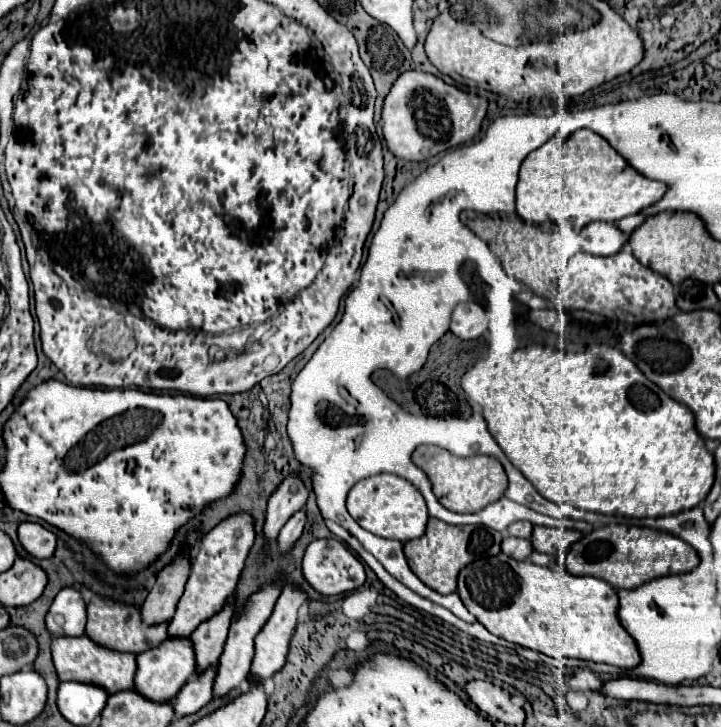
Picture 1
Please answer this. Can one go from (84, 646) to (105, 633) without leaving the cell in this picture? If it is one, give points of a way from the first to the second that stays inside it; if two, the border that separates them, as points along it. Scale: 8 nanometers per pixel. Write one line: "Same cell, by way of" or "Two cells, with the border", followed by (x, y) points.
Two cells, with the border (85, 633), (92, 637), (93, 640), (96, 640), (97, 644), (105, 645), (107, 648), (117, 649), (119, 652), (132, 652), (137, 653), (138, 655)

